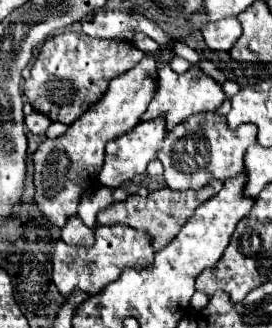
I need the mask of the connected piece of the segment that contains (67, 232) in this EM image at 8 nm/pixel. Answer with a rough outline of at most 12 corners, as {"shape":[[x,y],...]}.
{"shape":[[73,216],[61,230],[61,240],[91,246],[95,228]]}

